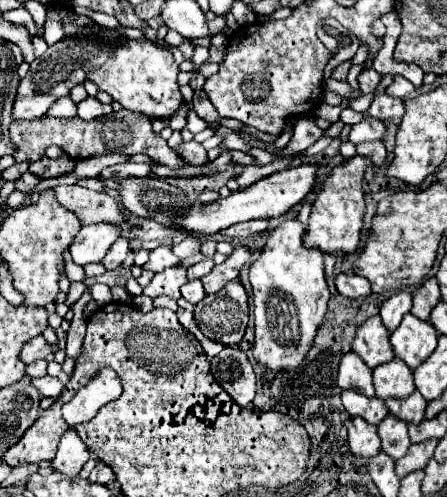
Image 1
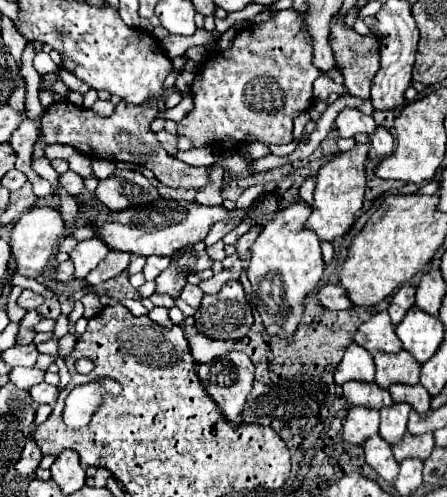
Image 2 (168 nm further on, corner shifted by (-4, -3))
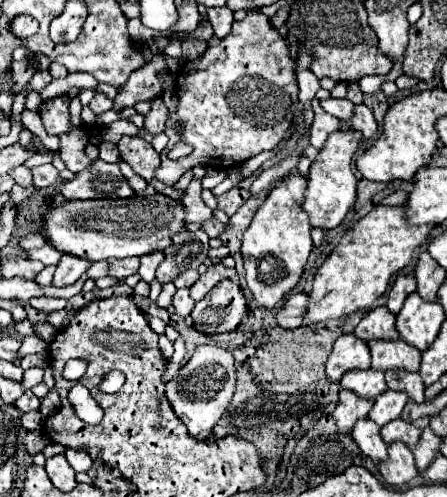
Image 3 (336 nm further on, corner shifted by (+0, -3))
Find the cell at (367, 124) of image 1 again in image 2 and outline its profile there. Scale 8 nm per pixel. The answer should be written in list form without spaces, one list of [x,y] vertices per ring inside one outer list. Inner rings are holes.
[[[344,108],[336,118],[336,130],[342,138],[354,138],[358,132],[372,134],[376,130],[376,122],[372,116],[366,116],[356,108]]]

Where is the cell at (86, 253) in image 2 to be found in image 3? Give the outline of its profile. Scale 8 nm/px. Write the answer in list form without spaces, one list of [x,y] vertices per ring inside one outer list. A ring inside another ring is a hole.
[[[64,254],[56,266],[56,272],[54,272],[54,280],[52,284],[54,286],[70,286],[74,284],[88,268],[90,268],[90,260],[86,258],[78,258],[78,256],[72,256],[72,254]]]

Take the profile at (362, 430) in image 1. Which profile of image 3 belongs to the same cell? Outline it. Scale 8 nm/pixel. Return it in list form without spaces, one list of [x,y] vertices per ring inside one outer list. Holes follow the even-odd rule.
[[[340,390],[340,400],[338,400],[338,406],[332,414],[340,432],[344,432],[344,434],[352,432],[352,428],[358,420],[368,418],[368,412],[372,410],[372,404],[374,404],[372,400],[356,398],[356,394],[352,394],[350,390]]]

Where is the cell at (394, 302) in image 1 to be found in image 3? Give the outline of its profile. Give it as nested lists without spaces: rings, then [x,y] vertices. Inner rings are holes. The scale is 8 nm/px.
[[[408,274],[408,276],[398,276],[396,278],[396,282],[394,282],[394,286],[392,286],[392,290],[390,290],[390,294],[388,294],[388,310],[392,312],[392,314],[398,314],[400,312],[400,308],[402,308],[402,304],[404,304],[404,300],[408,298],[408,294],[412,294],[416,290],[416,280],[414,280],[414,276],[412,274]]]

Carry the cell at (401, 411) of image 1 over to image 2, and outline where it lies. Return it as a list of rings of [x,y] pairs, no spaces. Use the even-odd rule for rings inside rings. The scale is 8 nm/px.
[[[416,384],[416,386],[390,386],[388,388],[394,402],[408,402],[416,412],[426,412],[430,408],[430,394],[428,390],[424,390],[424,386]]]

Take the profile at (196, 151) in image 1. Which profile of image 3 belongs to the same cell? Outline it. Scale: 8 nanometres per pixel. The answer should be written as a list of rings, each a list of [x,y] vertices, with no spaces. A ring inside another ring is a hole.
[[[156,98],[152,102],[152,110],[146,114],[146,124],[144,124],[144,130],[150,132],[152,136],[160,134],[166,130],[166,120],[168,120],[168,110],[162,102],[162,98]]]

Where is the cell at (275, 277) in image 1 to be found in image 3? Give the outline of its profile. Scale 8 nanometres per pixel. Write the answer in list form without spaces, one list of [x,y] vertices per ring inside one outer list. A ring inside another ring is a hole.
[[[290,174],[280,182],[258,208],[252,224],[242,238],[242,258],[246,270],[248,288],[254,294],[258,306],[274,310],[282,306],[286,294],[298,284],[308,256],[314,248],[310,238],[310,218],[302,210],[302,200],[306,192],[306,178],[300,174]]]

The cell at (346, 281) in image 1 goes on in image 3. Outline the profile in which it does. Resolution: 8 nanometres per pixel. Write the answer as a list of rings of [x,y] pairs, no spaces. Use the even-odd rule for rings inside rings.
[[[304,292],[288,296],[288,300],[278,308],[278,314],[276,314],[278,324],[284,326],[284,328],[302,326],[304,318],[308,314],[308,300],[310,300],[310,296],[304,294]]]

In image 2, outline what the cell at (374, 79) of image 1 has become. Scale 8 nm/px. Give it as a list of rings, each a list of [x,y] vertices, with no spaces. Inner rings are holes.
[[[332,18],[332,22],[330,22],[330,46],[334,50],[336,68],[340,68],[342,76],[344,76],[346,90],[358,98],[370,98],[370,84],[372,84],[372,78],[380,66],[376,38],[358,34],[354,28],[346,26],[346,22],[342,18]]]

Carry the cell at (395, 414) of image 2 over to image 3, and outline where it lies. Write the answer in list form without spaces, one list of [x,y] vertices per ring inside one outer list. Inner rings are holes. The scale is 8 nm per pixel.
[[[386,390],[384,394],[380,394],[380,398],[374,400],[372,414],[368,414],[368,418],[378,426],[386,426],[388,422],[396,420],[402,414],[406,402],[408,402],[408,394]]]

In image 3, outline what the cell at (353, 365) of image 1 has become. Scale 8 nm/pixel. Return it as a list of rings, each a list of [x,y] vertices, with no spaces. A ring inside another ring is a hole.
[[[344,334],[334,342],[334,350],[326,362],[326,376],[338,382],[350,370],[368,370],[370,350],[368,344],[354,338],[354,334]]]

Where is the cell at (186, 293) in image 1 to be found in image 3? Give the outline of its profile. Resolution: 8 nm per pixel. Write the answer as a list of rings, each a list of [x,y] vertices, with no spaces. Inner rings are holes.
[[[186,288],[184,290],[176,290],[172,304],[174,304],[178,316],[190,316],[190,312],[194,310],[194,300],[190,298],[190,292]]]

